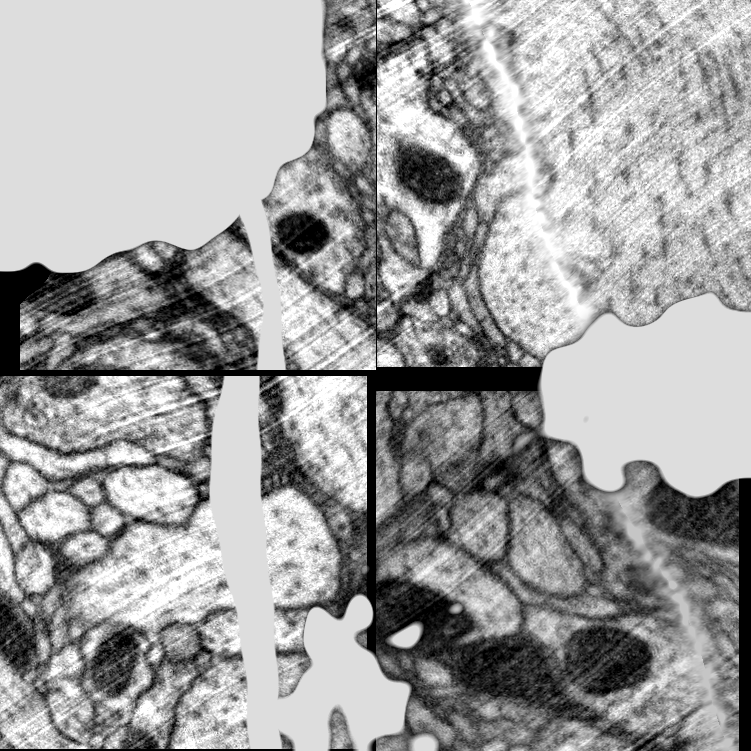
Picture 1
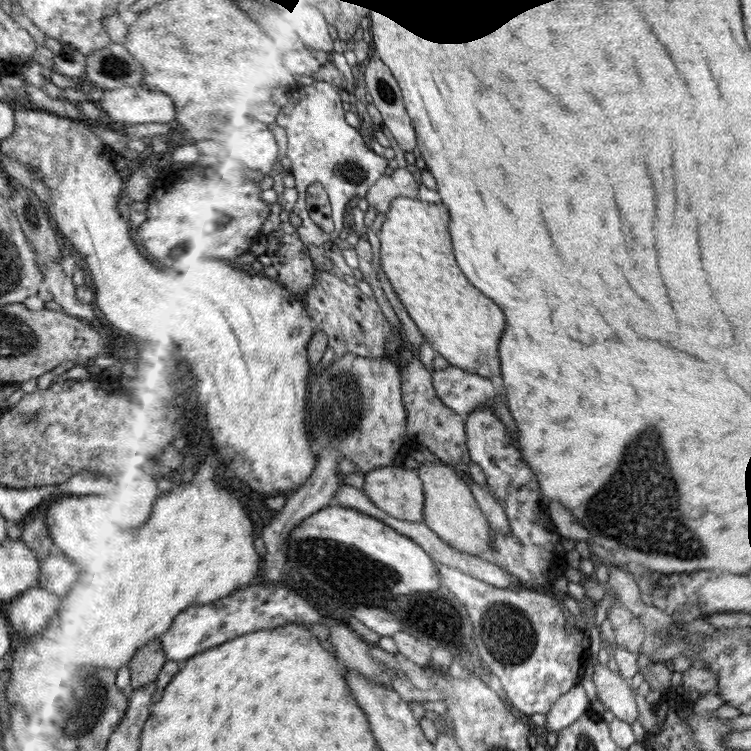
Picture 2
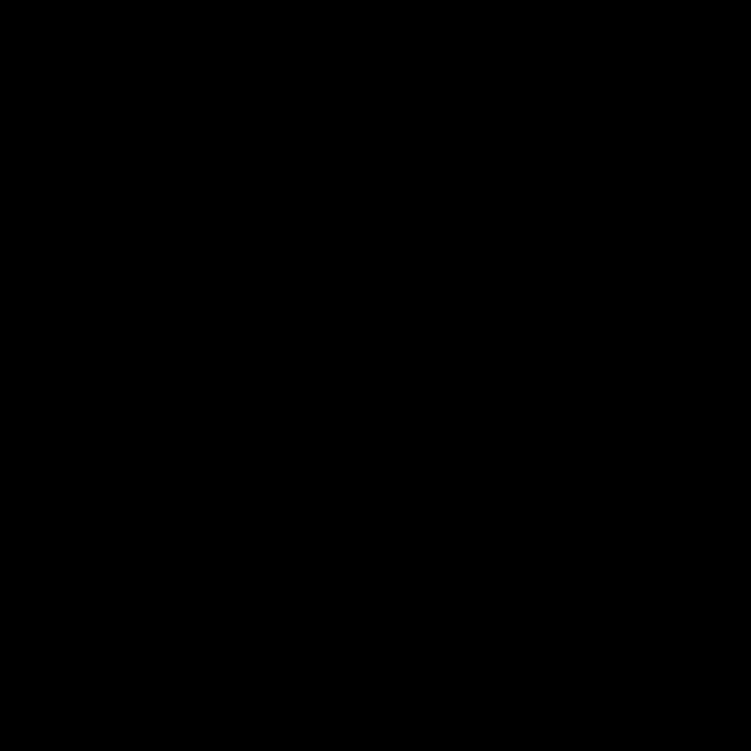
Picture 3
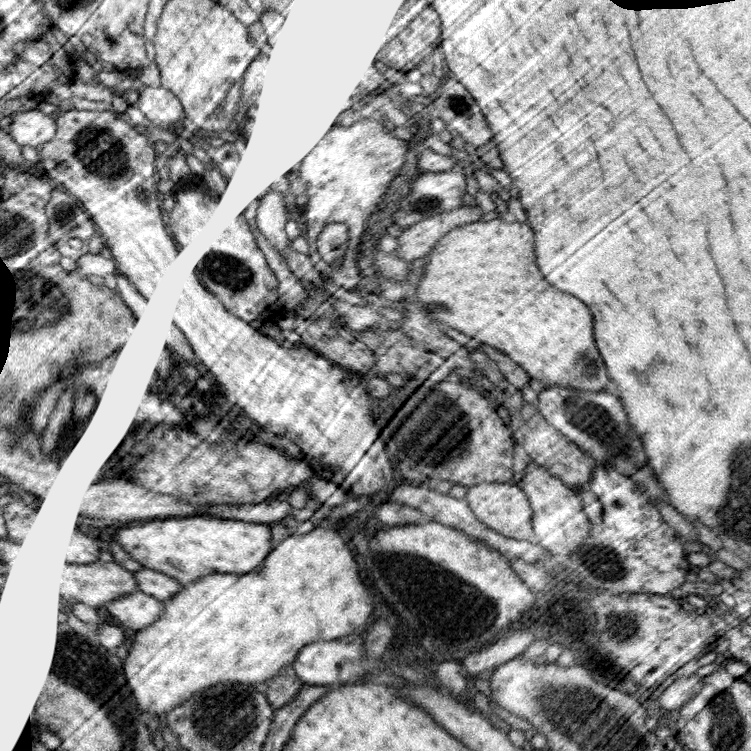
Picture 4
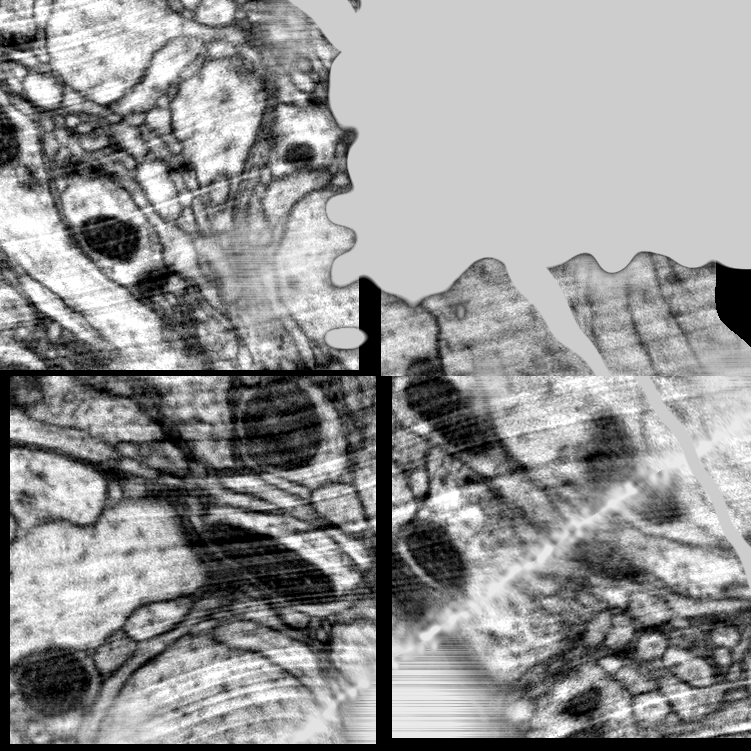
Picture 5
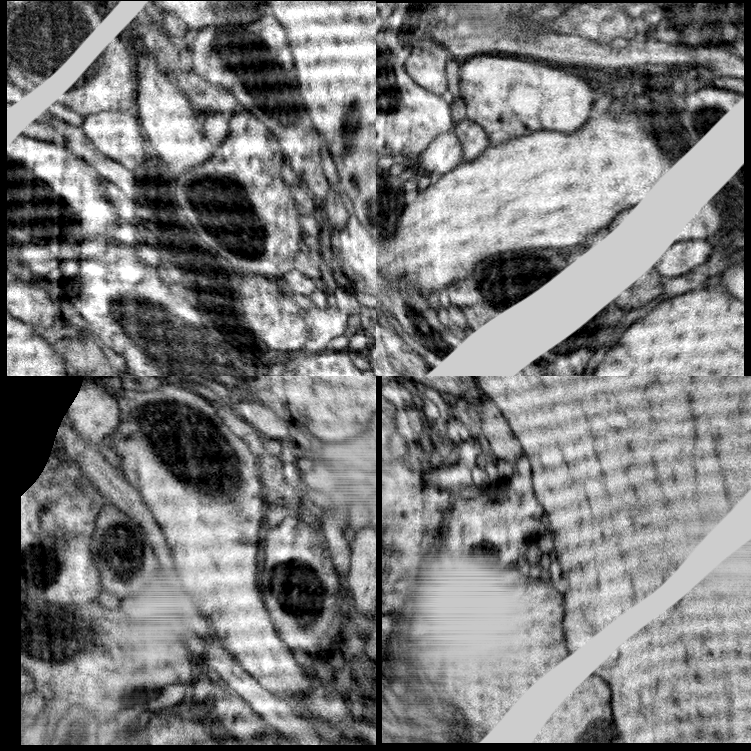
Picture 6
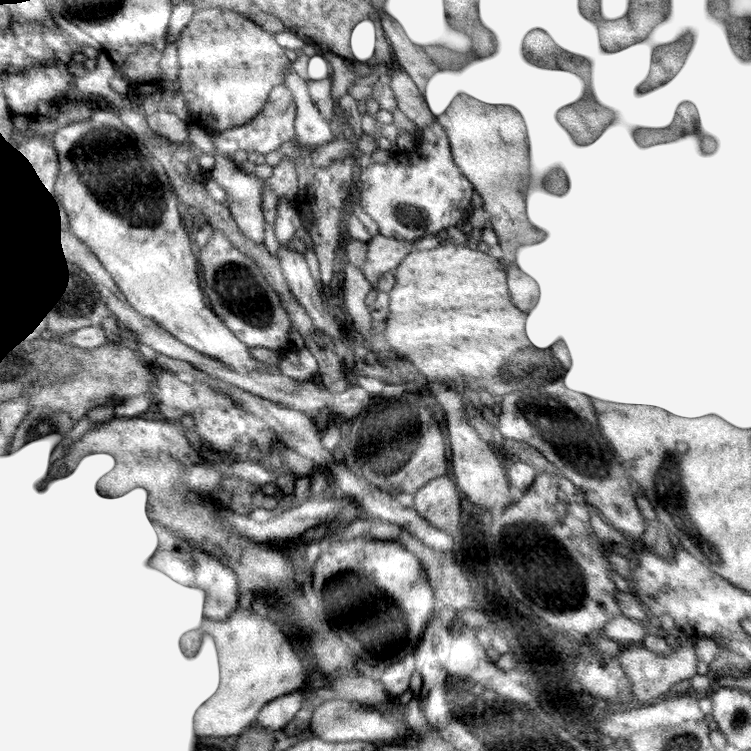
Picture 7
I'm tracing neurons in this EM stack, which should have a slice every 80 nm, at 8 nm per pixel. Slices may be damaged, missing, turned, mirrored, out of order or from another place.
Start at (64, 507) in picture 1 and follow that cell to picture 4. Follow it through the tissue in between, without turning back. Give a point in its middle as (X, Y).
(92, 585)

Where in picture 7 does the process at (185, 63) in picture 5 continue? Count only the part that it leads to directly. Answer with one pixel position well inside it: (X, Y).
(277, 124)

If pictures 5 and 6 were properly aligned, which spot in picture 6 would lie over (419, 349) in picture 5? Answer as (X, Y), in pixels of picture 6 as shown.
(596, 716)

